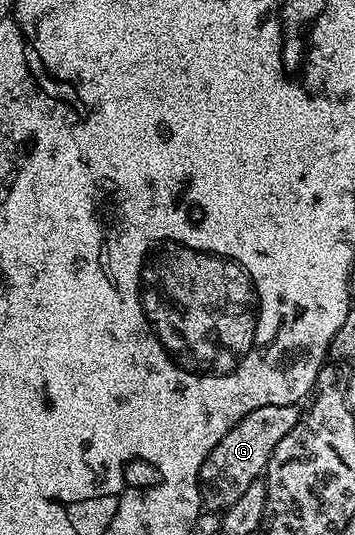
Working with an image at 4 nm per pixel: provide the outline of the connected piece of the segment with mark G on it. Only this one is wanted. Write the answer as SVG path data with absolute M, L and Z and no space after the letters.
M264 405L260 409L252 409L238 422L228 429L224 437L208 453L204 465L198 474L198 482L202 493L202 505L207 512L222 513L227 507L236 504L247 492L248 485L263 478L266 466L270 463L272 453L288 433L298 424L299 408L295 405Z

